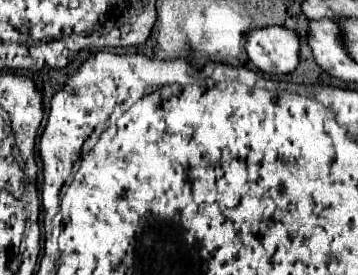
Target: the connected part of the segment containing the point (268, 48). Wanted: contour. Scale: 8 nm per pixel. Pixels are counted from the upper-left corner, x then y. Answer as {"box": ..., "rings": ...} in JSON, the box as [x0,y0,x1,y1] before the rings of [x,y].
{"box":[246,27,300,75],"rings":[[[264,27],[248,31],[246,53],[250,61],[268,75],[292,73],[298,65],[300,39],[286,27]]]}

